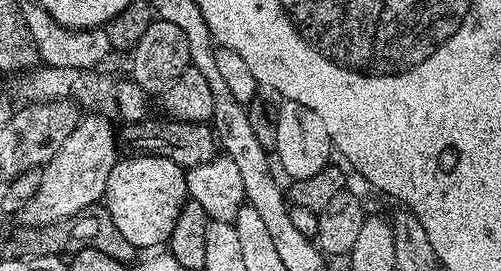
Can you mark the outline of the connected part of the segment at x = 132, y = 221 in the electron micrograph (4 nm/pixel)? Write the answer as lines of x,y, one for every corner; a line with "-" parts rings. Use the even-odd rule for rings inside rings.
133,155
116,161
103,194
109,217
113,217
113,225
117,225
125,241
137,249
162,248
173,233
177,213
181,213
188,198
184,168
173,161
165,161
165,157
152,155

